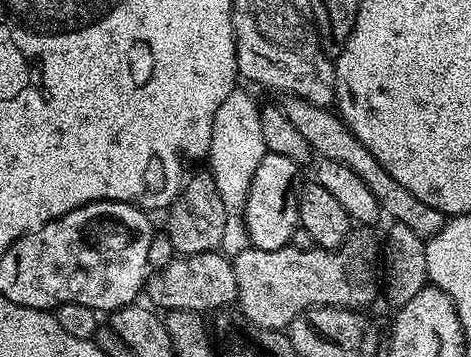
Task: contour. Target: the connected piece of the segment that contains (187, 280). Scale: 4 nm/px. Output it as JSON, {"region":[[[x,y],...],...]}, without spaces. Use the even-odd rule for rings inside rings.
{"region":[[[221,252],[174,257],[170,265],[154,278],[157,279],[154,282],[152,279],[147,294],[153,297],[152,305],[165,312],[194,310],[195,313],[204,315],[205,310],[221,310],[224,306],[233,306],[237,301],[233,263]]]}

